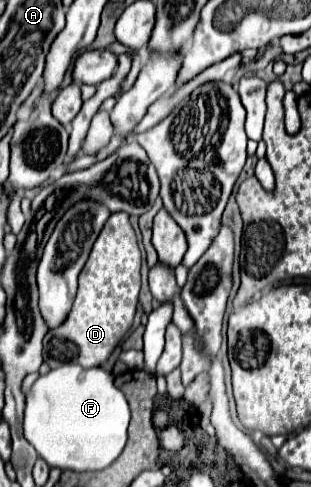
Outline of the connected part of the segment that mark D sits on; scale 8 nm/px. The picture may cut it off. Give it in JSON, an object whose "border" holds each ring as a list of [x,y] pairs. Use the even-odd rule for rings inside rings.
{"border":[[[112,213],[98,235],[92,253],[80,273],[80,287],[66,321],[44,337],[44,361],[56,369],[62,363],[100,367],[132,327],[140,293],[142,255],[128,213]]]}

